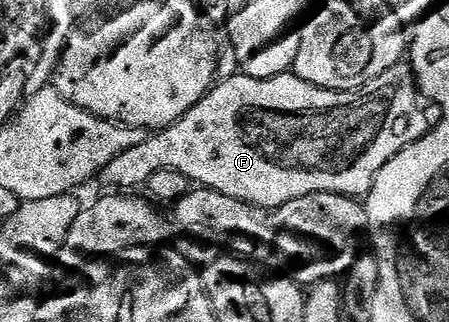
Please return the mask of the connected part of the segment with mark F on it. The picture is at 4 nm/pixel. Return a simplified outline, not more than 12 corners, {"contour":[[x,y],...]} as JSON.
{"contour":[[405,61],[360,91],[221,79],[101,170],[266,209],[365,197],[431,130]]}

